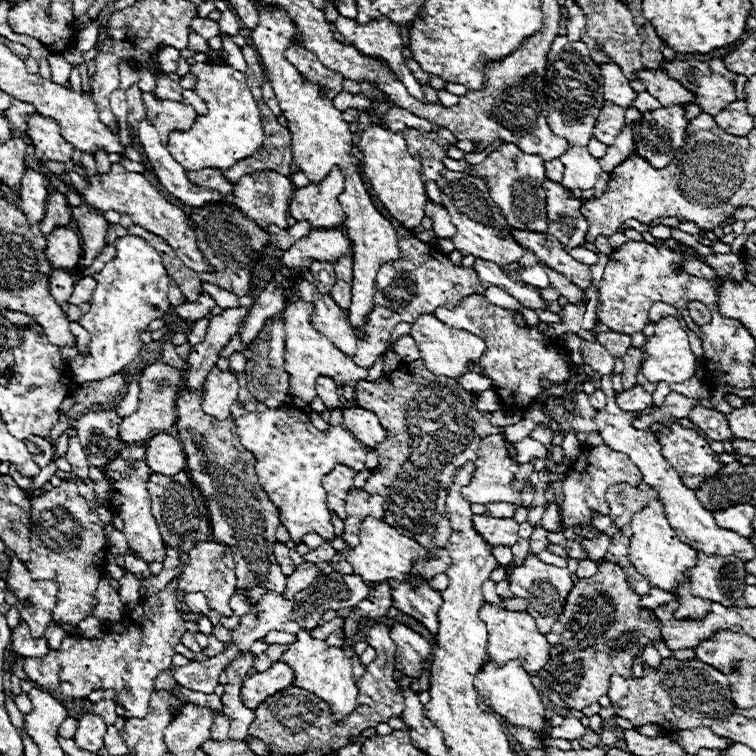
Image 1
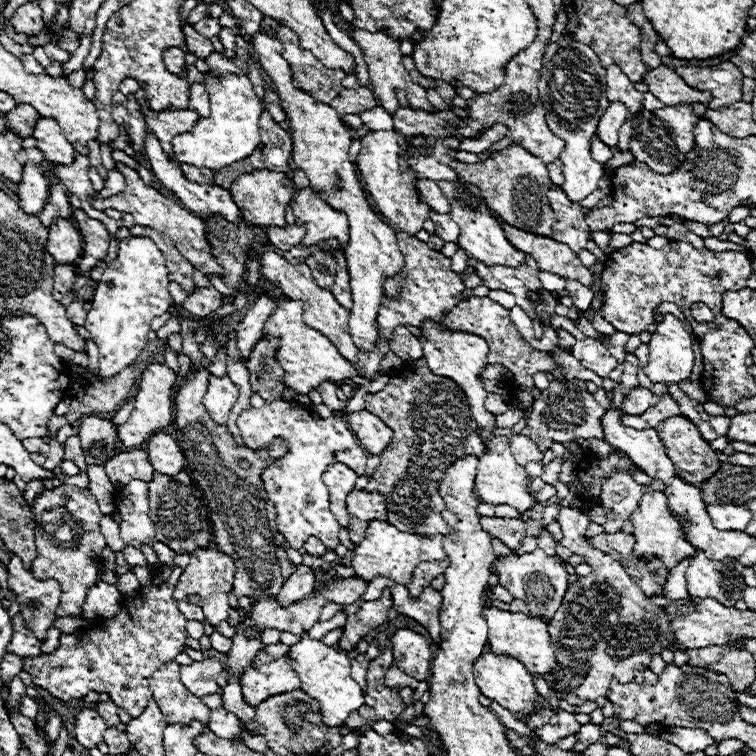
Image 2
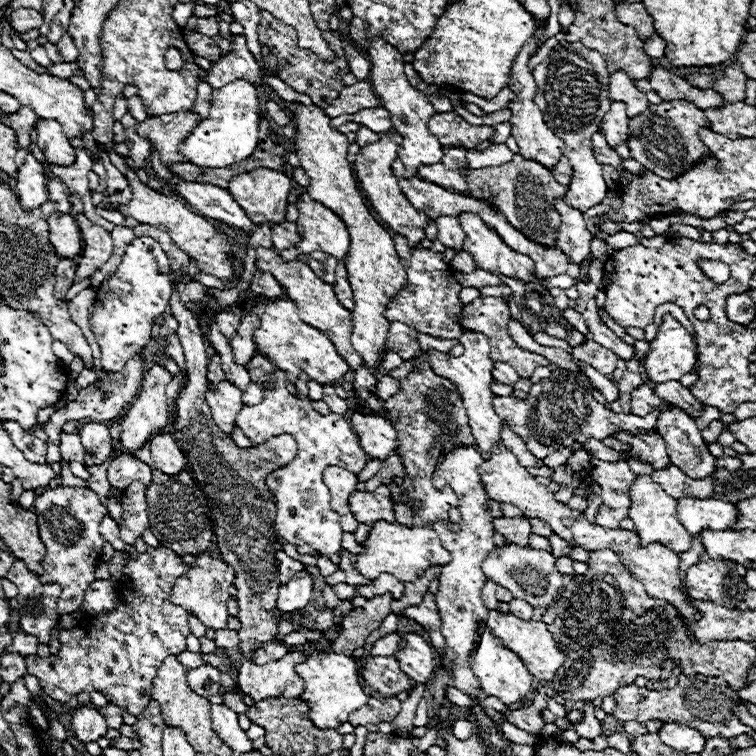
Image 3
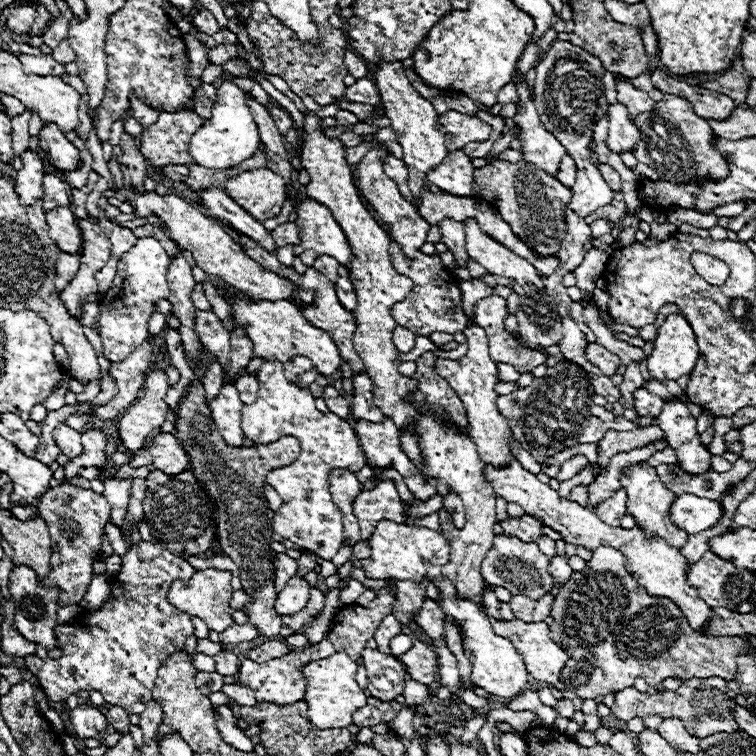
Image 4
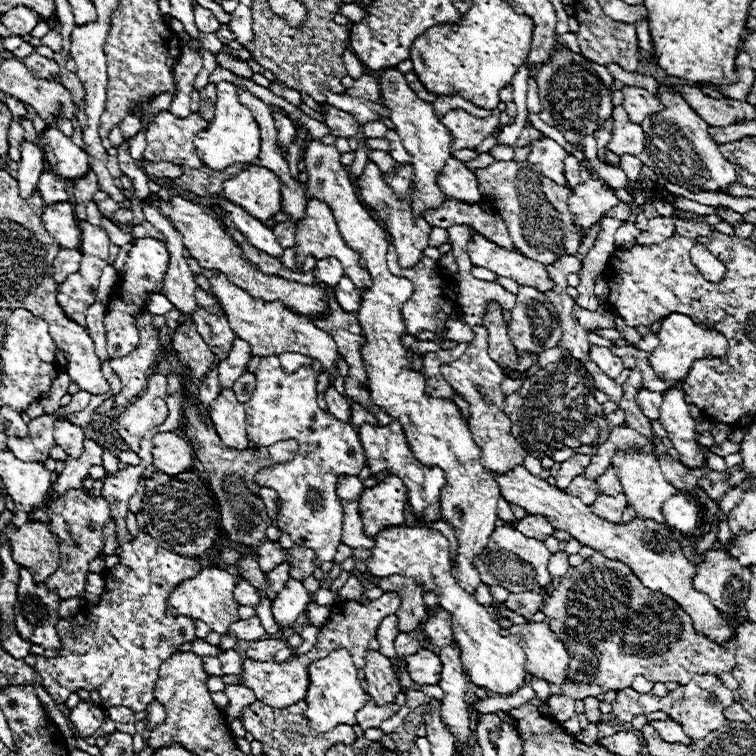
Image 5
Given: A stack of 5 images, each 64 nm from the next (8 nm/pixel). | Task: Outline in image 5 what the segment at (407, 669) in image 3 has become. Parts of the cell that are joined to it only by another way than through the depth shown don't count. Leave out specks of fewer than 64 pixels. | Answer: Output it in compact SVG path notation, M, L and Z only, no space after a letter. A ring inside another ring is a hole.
M422 648L416 654L406 656L406 664L408 664L408 672L410 678L418 684L438 684L440 682L440 672L442 672L442 662L440 656Z

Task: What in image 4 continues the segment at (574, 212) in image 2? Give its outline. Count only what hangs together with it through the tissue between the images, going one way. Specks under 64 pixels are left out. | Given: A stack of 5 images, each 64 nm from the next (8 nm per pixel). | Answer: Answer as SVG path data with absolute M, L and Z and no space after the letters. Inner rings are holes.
M566 208L566 238L562 240L562 250L558 252L560 264L556 272L546 278L546 290L556 292L562 288L562 276L574 272L580 266L586 250L590 250L590 246L586 246L588 240L590 240L590 226L584 224L578 216L574 216L572 210Z

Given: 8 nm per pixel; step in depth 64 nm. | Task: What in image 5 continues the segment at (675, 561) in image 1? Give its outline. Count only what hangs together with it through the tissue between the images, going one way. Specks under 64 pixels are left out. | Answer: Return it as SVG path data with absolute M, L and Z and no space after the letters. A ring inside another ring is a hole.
M634 446L630 450L616 450L612 460L610 460L610 466L614 468L616 476L620 478L622 486L624 486L624 494L628 498L628 504L632 504L636 508L638 516L654 518L656 522L664 524L662 502L666 498L670 498L672 494L676 494L678 490L664 478L662 470L660 470L660 464L658 464L658 458L654 454L642 454L640 450L642 448L638 448L638 446Z

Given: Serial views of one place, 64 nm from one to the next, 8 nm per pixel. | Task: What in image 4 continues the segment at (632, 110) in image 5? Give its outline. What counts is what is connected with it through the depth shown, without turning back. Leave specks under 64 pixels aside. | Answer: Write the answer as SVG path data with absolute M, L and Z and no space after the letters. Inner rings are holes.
M620 80L616 82L616 90L618 90L618 102L626 106L630 118L634 120L638 114L642 112L650 112L654 110L656 102L644 92L644 90L638 90L634 88L632 84L628 84L626 80Z

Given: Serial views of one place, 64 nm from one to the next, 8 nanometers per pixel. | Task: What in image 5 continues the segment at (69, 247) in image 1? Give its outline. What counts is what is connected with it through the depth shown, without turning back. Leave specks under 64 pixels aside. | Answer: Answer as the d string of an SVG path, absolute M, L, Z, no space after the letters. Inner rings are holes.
M56 202L56 204L44 206L42 222L46 232L58 242L58 246L80 244L78 220L74 218L74 206L70 202Z

